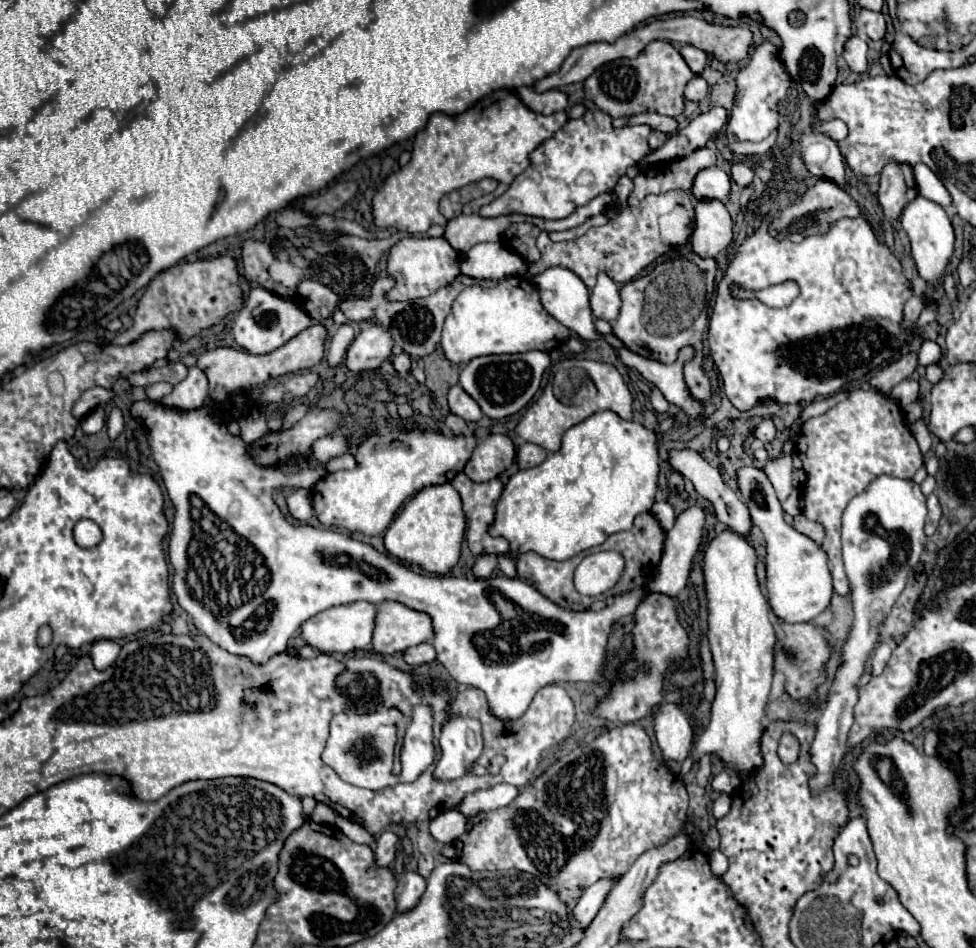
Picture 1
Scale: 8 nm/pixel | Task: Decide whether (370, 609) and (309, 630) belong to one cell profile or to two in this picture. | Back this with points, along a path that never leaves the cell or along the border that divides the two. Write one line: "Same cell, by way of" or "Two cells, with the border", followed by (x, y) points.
Same cell, by way of (340, 628)

